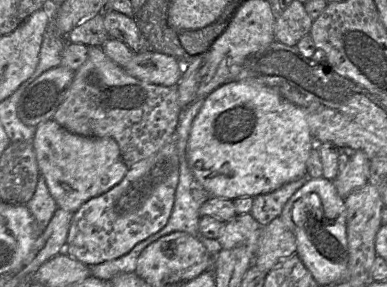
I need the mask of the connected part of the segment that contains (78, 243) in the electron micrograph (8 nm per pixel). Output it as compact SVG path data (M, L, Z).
M175 136L154 155L130 167L124 178L107 192L86 201L74 212L64 247L64 253L88 266L117 259L139 242L160 231L171 215L179 181L179 159Z

